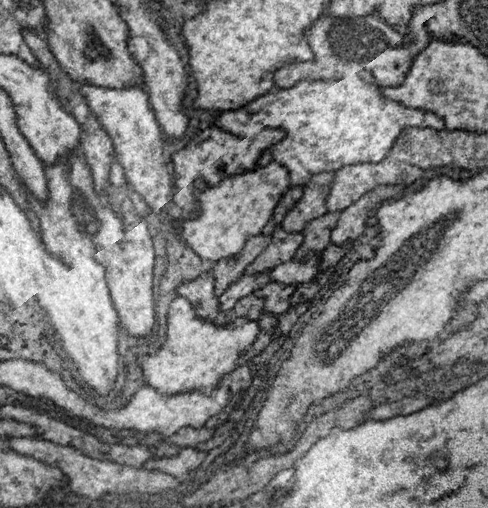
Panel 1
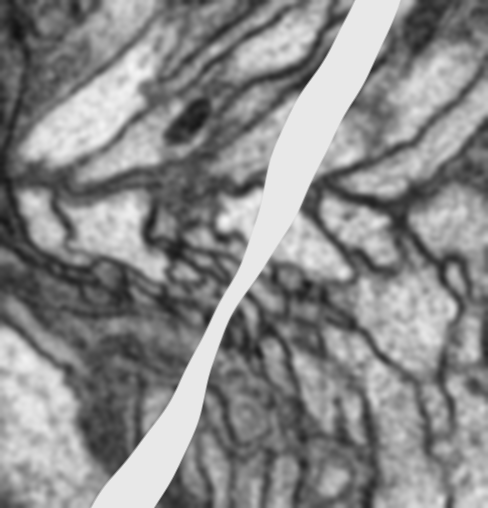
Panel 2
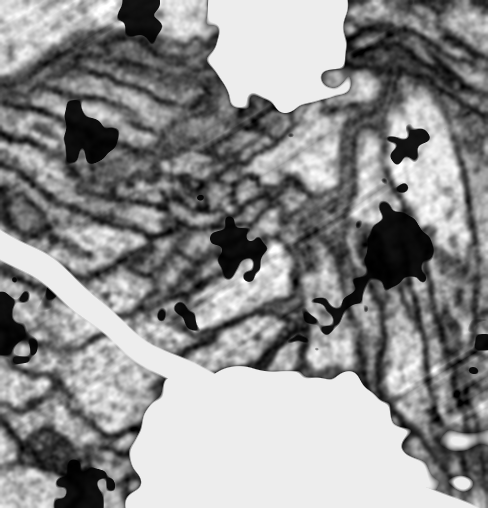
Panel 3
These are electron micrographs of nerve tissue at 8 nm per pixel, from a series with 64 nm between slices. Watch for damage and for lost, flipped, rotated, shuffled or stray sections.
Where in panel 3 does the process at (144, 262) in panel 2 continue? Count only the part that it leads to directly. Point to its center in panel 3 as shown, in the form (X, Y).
(309, 153)

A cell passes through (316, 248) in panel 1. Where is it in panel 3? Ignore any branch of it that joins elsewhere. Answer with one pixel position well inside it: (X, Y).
(160, 249)

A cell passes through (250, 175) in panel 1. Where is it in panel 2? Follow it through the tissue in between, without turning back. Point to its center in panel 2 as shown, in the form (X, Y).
(293, 240)

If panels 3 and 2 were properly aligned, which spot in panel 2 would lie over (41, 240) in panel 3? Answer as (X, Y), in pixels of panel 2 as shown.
(349, 454)

